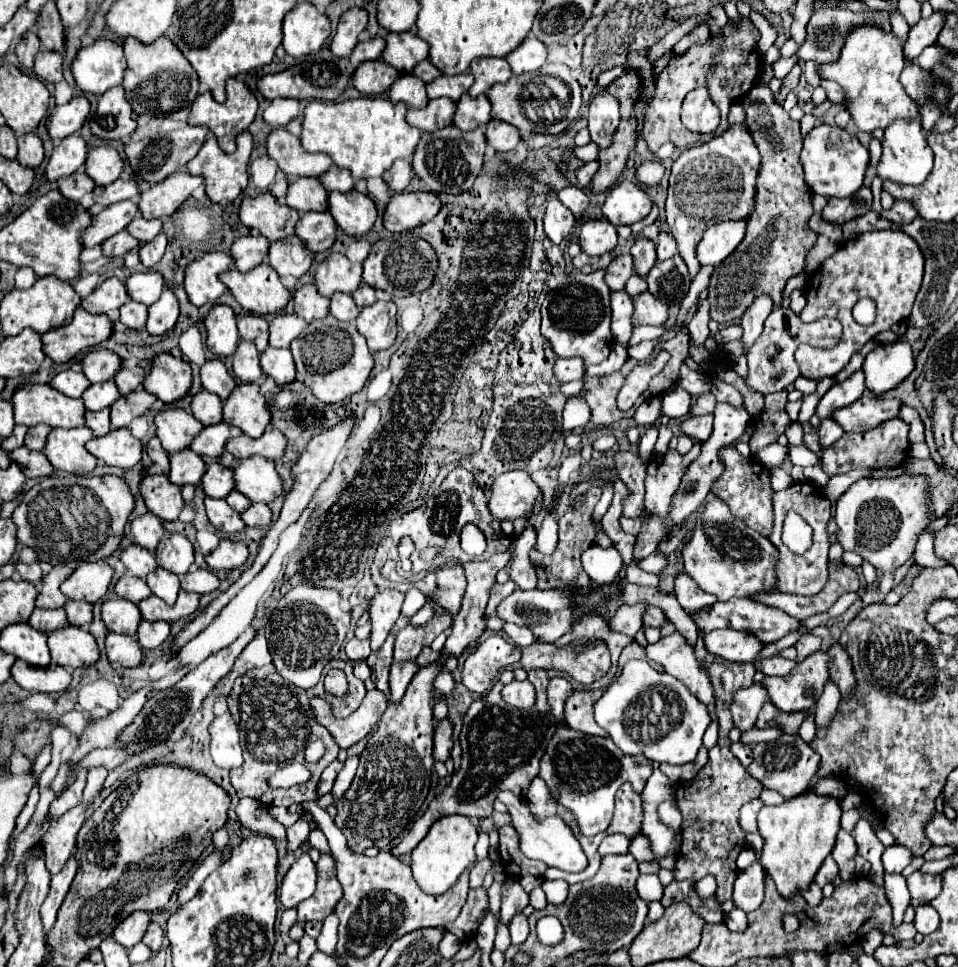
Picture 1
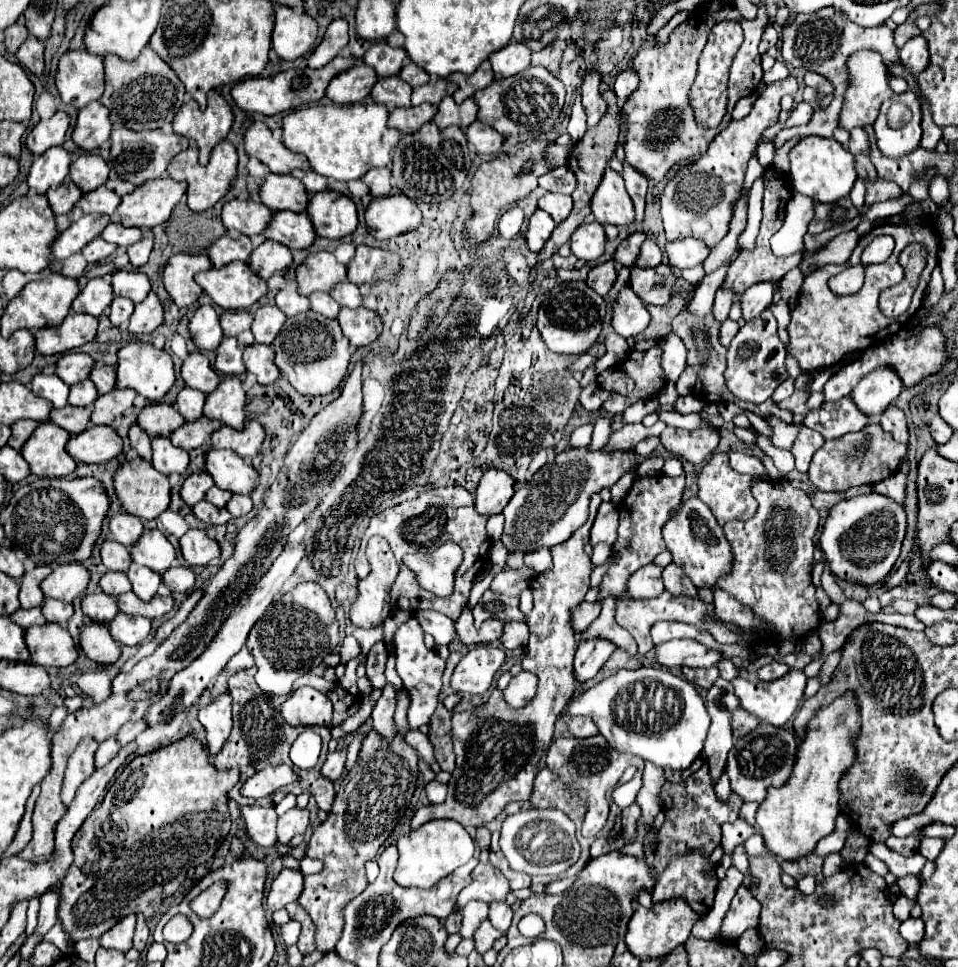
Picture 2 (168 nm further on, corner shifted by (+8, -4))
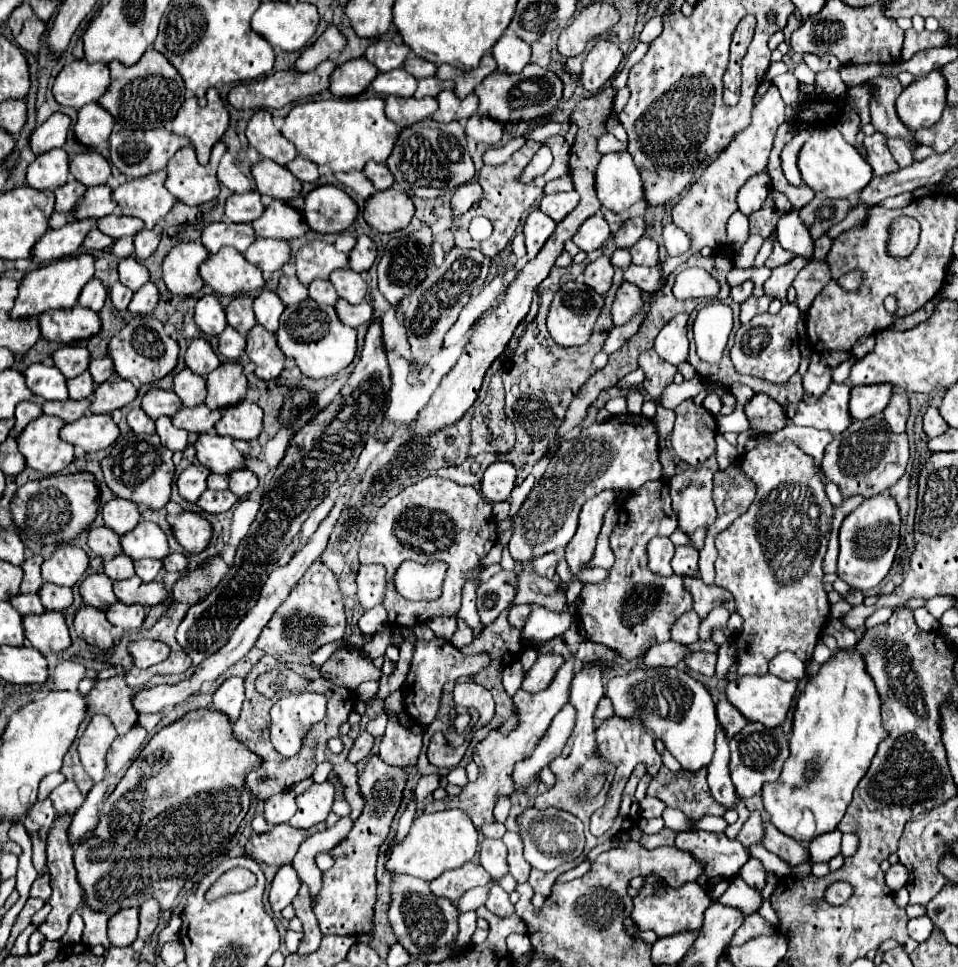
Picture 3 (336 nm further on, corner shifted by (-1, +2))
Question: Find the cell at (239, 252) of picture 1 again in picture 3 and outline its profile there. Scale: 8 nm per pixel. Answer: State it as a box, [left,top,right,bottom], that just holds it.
[201,221,255,253]

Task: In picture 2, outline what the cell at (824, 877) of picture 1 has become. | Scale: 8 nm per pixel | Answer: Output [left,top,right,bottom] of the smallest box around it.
[782,855,824,881]

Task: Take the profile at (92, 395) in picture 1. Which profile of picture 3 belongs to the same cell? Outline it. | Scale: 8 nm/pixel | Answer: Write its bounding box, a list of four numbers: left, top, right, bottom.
[67,371,93,399]

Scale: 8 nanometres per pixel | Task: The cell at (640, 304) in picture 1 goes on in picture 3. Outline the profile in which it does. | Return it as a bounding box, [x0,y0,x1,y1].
[611,281,641,325]

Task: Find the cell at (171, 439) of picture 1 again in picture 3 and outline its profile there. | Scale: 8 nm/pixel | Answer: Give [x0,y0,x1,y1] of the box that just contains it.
[141,387,181,419]

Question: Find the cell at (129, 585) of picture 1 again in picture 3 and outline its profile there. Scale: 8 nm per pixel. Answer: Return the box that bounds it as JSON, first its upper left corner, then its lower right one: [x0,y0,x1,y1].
[105,553,135,581]

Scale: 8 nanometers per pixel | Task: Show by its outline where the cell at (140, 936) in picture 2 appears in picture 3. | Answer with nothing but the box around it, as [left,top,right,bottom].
[139,899,161,939]

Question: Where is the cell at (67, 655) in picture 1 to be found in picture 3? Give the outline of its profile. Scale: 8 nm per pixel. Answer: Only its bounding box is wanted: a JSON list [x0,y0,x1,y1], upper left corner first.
[23,611,71,653]

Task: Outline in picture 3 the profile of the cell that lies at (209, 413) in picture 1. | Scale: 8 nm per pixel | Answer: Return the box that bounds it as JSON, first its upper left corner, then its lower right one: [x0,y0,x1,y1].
[173,369,207,407]

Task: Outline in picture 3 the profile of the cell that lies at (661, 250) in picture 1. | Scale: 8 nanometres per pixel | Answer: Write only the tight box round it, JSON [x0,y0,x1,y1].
[629,237,659,267]

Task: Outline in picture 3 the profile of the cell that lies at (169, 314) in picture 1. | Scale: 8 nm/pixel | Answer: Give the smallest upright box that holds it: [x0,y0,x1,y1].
[127,281,159,313]

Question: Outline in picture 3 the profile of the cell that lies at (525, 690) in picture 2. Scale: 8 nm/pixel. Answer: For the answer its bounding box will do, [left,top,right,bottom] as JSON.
[523,653,565,693]

